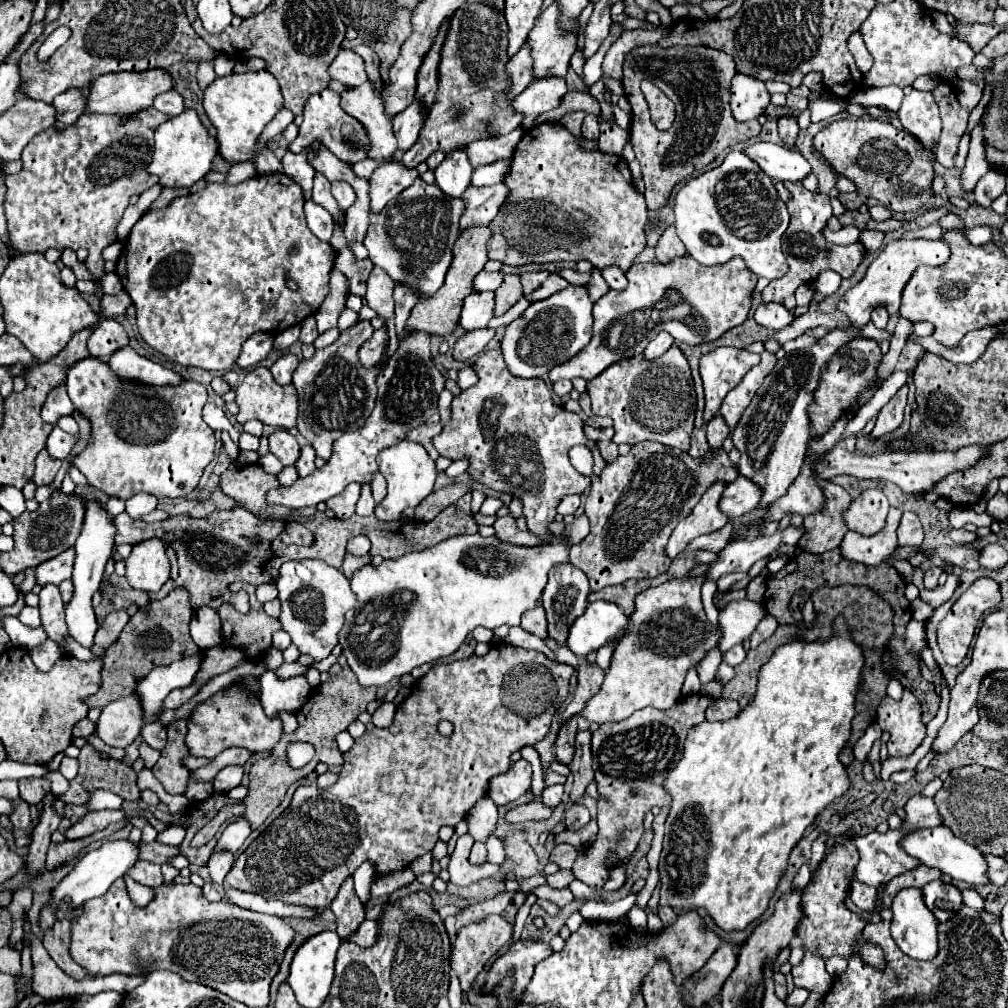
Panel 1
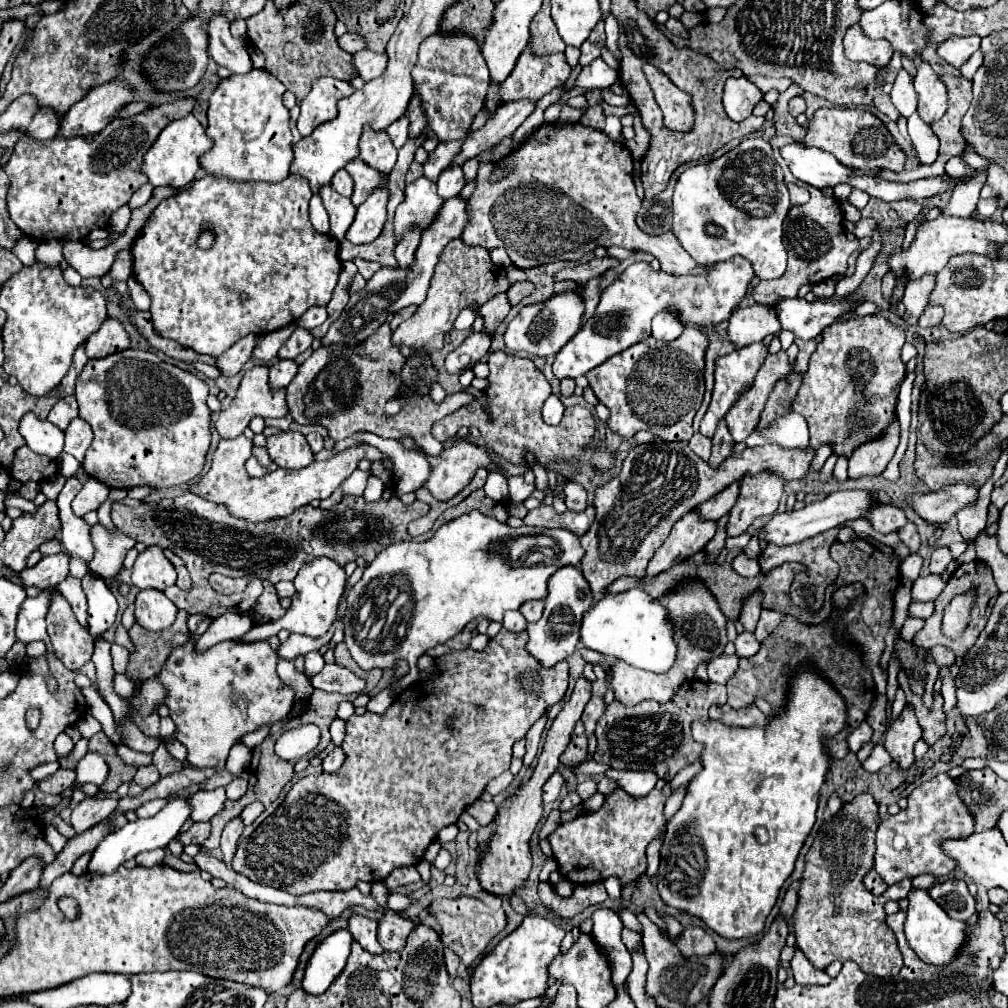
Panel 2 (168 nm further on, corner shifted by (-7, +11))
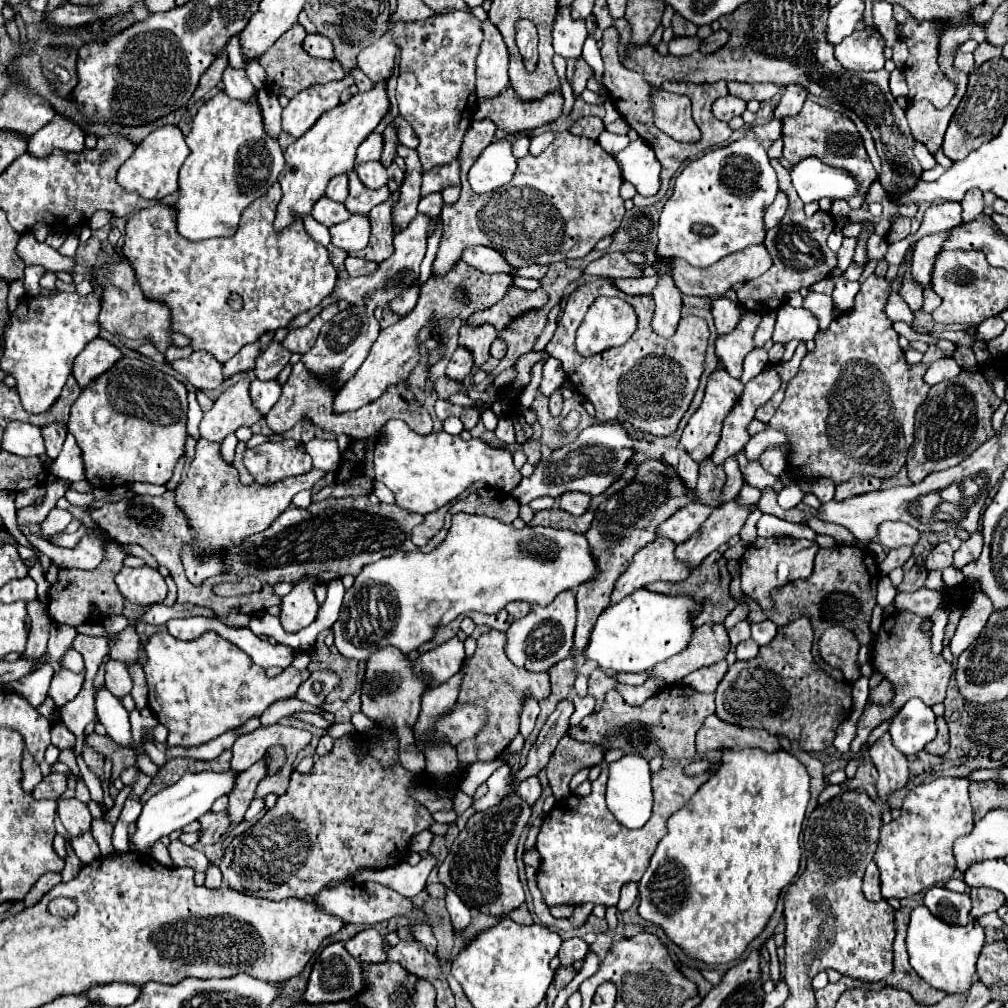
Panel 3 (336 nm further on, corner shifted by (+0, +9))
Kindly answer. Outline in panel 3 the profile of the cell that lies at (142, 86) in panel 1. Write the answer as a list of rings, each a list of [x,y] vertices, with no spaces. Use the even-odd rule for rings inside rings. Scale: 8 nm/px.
[[[64,116],[52,118],[34,138],[28,140],[28,154],[34,158],[46,158],[54,150],[62,152],[82,152],[84,150],[84,132],[74,122]]]

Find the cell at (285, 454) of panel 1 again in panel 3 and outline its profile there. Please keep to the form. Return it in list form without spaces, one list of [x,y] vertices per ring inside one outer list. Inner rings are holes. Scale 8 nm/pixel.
[[[296,440],[264,442],[256,448],[248,448],[244,464],[262,486],[270,486],[284,478],[300,476],[312,470],[312,458]]]

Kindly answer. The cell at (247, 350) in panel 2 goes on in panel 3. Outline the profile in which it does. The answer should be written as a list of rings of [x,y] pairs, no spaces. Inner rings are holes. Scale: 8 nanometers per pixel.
[[[196,350],[186,358],[178,358],[172,362],[172,368],[182,374],[194,388],[210,390],[222,384],[222,364],[212,358],[212,354],[204,350]]]

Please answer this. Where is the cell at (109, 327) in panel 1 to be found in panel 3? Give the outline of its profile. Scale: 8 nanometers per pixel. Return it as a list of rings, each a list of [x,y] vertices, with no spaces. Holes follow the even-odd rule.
[[[96,338],[96,342],[90,342],[82,354],[78,354],[74,362],[72,376],[76,378],[80,388],[86,388],[92,380],[96,380],[100,374],[110,370],[114,362],[122,358],[122,352],[112,346],[110,342]]]

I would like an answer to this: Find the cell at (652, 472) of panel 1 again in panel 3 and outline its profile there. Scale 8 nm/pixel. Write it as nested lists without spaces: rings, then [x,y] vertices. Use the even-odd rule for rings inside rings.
[[[646,460],[636,468],[636,480],[626,490],[608,498],[604,504],[600,504],[600,510],[596,510],[594,514],[592,528],[586,532],[586,538],[592,546],[592,554],[596,558],[600,574],[596,580],[576,590],[578,624],[576,624],[574,648],[572,648],[572,658],[576,660],[576,666],[574,666],[576,672],[584,664],[584,650],[588,646],[592,626],[596,624],[596,618],[608,608],[612,588],[620,578],[620,574],[626,572],[628,564],[632,562],[632,556],[654,540],[654,532],[660,522],[670,518],[680,506],[686,506],[694,500],[696,500],[694,494],[688,494],[688,490],[680,486],[680,478],[674,468],[668,468],[664,462]]]

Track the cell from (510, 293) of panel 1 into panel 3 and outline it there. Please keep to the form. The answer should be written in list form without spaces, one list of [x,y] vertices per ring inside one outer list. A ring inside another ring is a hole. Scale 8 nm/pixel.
[[[462,326],[460,328],[460,338],[458,338],[458,346],[466,348],[472,352],[474,356],[474,370],[478,370],[486,360],[488,360],[488,350],[490,344],[494,342],[496,332],[492,326],[478,326],[478,328],[470,328],[470,326]]]

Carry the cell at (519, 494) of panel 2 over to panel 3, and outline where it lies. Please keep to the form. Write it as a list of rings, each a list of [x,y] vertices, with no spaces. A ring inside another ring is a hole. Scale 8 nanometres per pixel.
[[[592,424],[580,430],[574,442],[554,450],[548,458],[548,464],[538,462],[534,466],[534,474],[530,478],[522,478],[512,496],[520,504],[530,504],[534,498],[542,496],[558,498],[566,492],[584,492],[590,496],[604,494],[606,488],[612,486],[622,476],[626,464],[632,462],[634,454],[636,446],[632,444],[622,424]]]

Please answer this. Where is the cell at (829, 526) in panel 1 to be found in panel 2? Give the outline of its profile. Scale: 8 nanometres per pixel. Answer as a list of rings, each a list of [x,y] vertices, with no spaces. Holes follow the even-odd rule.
[[[841,526],[831,528],[823,534],[817,534],[809,540],[803,540],[799,544],[791,546],[775,546],[767,544],[765,552],[761,552],[759,562],[761,562],[761,572],[767,572],[779,564],[785,562],[801,562],[807,566],[807,572],[813,578],[813,584],[817,590],[825,588],[829,582],[837,578],[837,564],[829,556],[831,544],[837,540]]]

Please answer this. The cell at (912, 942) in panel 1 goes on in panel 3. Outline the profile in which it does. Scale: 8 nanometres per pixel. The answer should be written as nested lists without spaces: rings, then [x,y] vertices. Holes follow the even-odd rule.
[[[916,906],[908,924],[906,946],[910,954],[910,964],[922,980],[932,988],[946,994],[966,994],[974,982],[976,960],[986,942],[984,928],[972,920],[966,926],[948,926],[930,914],[926,906]]]

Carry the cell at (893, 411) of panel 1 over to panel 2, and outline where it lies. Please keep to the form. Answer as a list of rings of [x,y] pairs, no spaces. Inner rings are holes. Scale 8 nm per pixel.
[[[895,416],[879,438],[869,440],[863,446],[855,448],[855,452],[849,458],[849,478],[881,474],[897,450],[899,434],[901,434],[901,426],[899,426],[899,418]]]

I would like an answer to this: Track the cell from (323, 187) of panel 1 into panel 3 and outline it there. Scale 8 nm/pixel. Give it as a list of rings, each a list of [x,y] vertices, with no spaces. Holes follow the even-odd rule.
[[[322,196],[314,208],[312,208],[312,218],[324,226],[334,226],[338,222],[344,222],[350,218],[350,212],[340,204],[340,202],[332,202],[330,198]]]

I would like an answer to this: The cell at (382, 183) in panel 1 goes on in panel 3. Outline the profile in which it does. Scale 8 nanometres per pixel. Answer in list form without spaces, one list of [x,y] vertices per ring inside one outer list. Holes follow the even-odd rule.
[[[350,216],[346,222],[340,222],[330,228],[332,244],[348,252],[362,250],[370,238],[370,222],[364,216]]]

